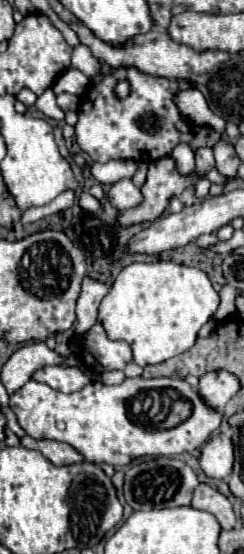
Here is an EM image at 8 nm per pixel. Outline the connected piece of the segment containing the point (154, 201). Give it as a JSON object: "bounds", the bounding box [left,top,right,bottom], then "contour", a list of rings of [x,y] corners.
{"bounds":[117,157,197,227],"contour":[[[171,157],[151,163],[147,181],[141,187],[141,193],[143,193],[141,205],[137,205],[129,211],[121,211],[117,217],[119,225],[129,227],[129,225],[149,223],[149,221],[159,219],[163,215],[163,211],[167,209],[169,199],[179,197],[183,193],[183,189],[195,185],[195,181],[197,181],[195,175],[189,175],[189,177],[179,175]]]}

